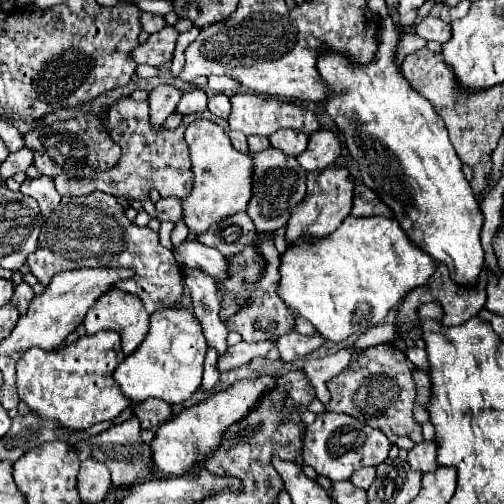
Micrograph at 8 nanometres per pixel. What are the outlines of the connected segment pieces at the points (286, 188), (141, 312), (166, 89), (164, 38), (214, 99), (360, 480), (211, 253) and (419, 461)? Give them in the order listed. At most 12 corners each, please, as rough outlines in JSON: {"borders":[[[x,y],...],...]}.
{"borders":[[[274,148],[254,154],[246,212],[258,232],[288,222],[306,170]],[[112,288],[86,314],[84,328],[116,330],[124,354],[148,334],[138,296]],[[174,86],[150,92],[150,126],[158,128],[174,112],[182,92]],[[172,26],[152,34],[130,52],[138,64],[172,60],[178,32]],[[214,94],[208,100],[208,110],[220,118],[230,114],[230,98]],[[376,468],[358,470],[350,482],[356,488],[368,490],[374,482]],[[198,240],[172,248],[180,268],[226,278],[226,256]],[[420,442],[408,452],[412,470],[434,472],[436,442]]]}

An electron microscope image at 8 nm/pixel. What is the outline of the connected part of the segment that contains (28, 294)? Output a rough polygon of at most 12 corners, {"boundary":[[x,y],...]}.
{"boundary":[[28,284],[14,290],[12,304],[20,314],[26,314],[34,292]]}

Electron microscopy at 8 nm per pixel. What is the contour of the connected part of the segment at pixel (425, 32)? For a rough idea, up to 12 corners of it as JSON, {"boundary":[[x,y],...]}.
{"boundary":[[422,18],[416,34],[440,44],[452,38],[448,22]]}

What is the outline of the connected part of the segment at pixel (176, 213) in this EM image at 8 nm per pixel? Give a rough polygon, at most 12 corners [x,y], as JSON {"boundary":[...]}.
{"boundary":[[160,198],[156,218],[180,222],[182,204],[178,198]]}

